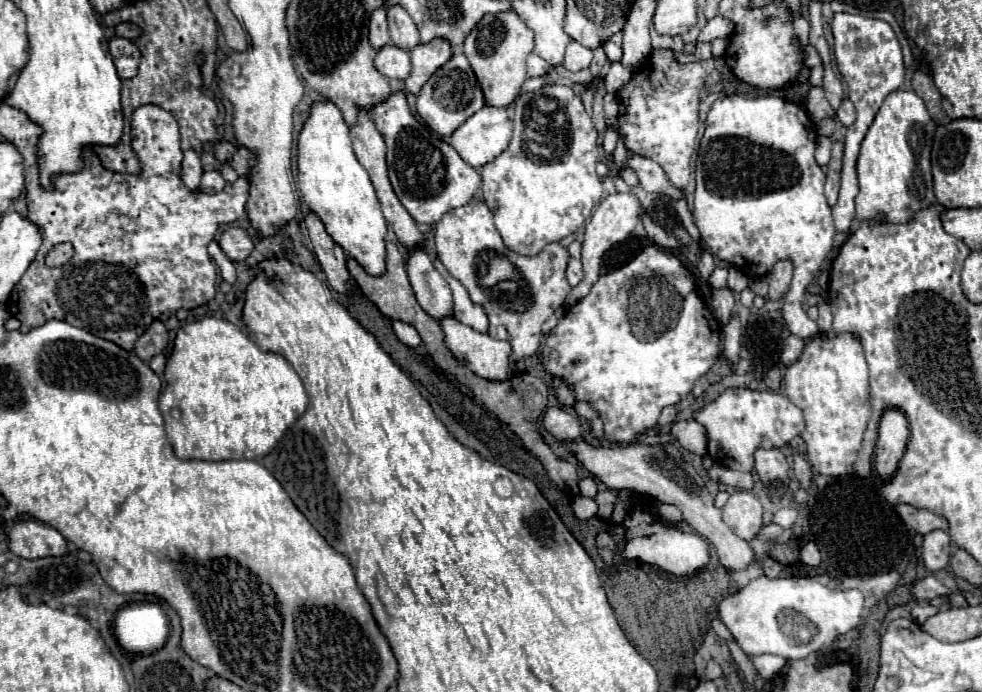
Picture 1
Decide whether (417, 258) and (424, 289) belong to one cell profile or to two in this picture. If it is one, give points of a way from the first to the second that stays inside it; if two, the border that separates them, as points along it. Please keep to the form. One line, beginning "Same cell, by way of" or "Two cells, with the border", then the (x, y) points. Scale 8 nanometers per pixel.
Same cell, by way of (417, 278)

